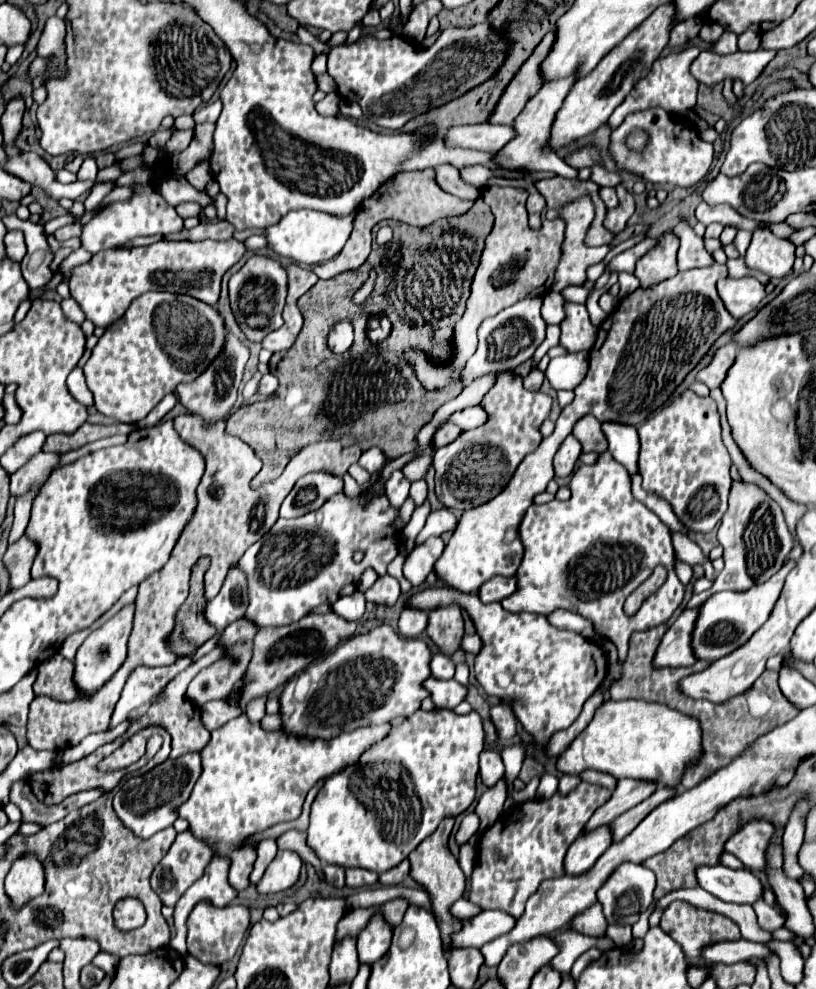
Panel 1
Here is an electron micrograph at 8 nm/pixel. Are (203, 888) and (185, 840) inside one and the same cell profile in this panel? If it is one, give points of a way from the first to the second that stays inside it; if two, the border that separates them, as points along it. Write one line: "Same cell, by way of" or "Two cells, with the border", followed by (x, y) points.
Two cells, with the border (175, 907), (179, 898), (185, 893), (185, 890), (203, 876), (205, 868), (214, 857)

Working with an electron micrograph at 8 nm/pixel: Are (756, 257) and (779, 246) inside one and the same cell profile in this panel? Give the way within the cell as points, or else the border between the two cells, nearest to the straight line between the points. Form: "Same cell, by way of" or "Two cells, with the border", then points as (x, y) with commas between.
Same cell, by way of (766, 247)

